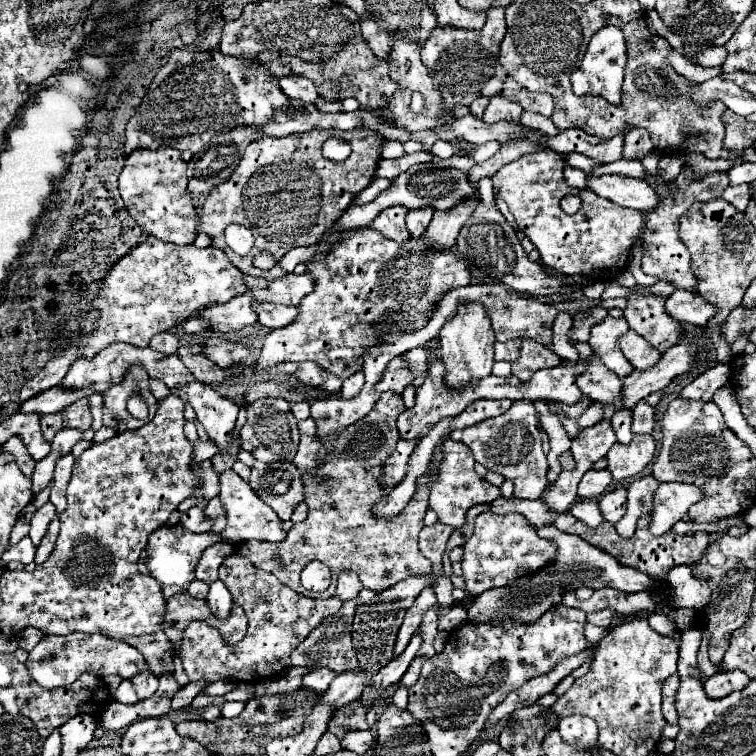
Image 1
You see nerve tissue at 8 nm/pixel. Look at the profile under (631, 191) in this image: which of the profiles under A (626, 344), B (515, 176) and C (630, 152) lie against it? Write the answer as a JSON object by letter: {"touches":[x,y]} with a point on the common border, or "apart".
{"A":"apart","B":{"touches":[614,202]},"C":"apart"}

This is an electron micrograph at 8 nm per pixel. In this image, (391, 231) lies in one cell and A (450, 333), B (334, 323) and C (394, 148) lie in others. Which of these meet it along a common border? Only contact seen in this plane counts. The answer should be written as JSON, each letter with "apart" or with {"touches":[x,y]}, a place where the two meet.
{"A":"apart","B":{"touches":[388,237]},"C":"apart"}

